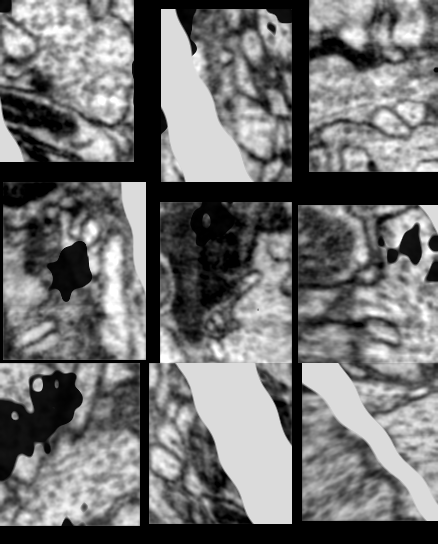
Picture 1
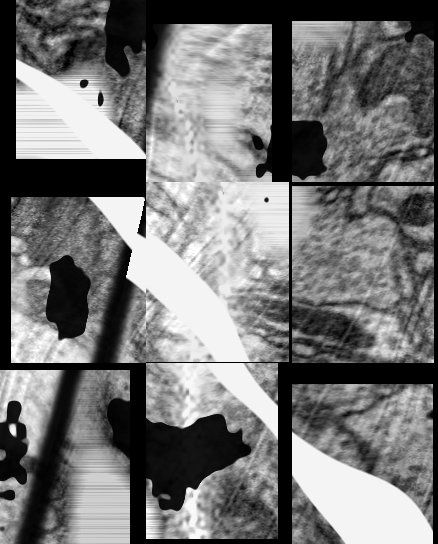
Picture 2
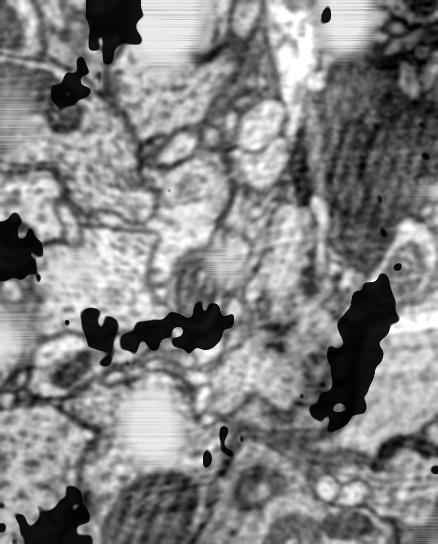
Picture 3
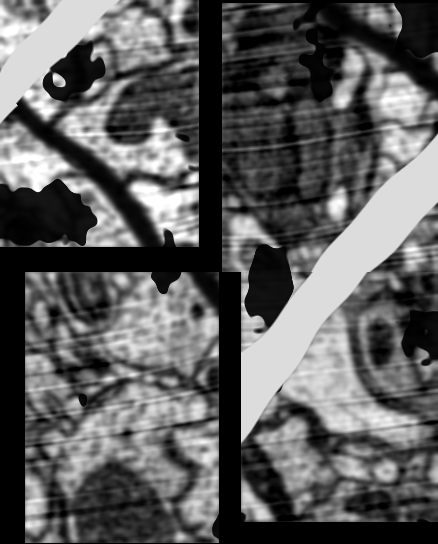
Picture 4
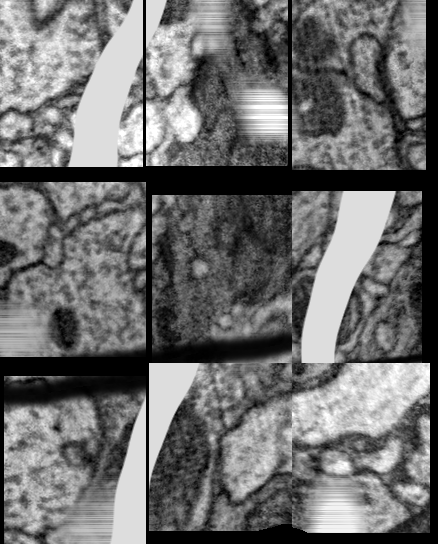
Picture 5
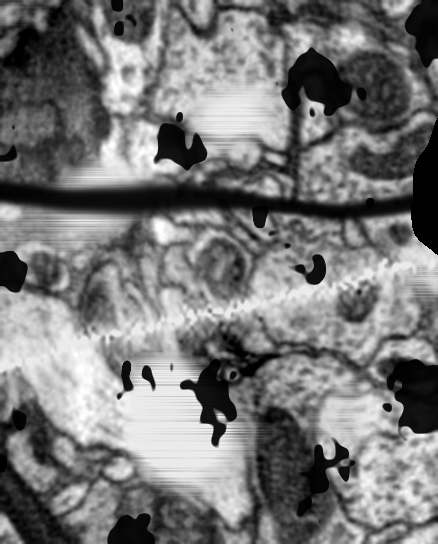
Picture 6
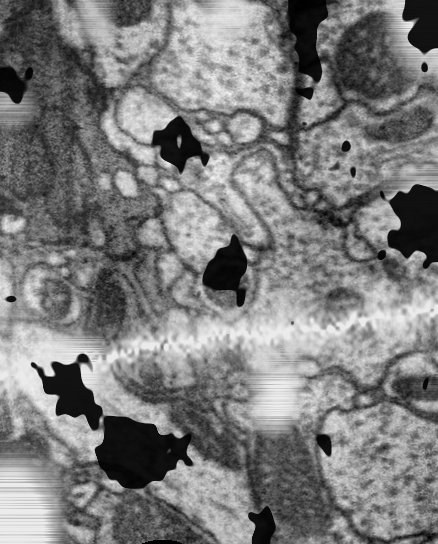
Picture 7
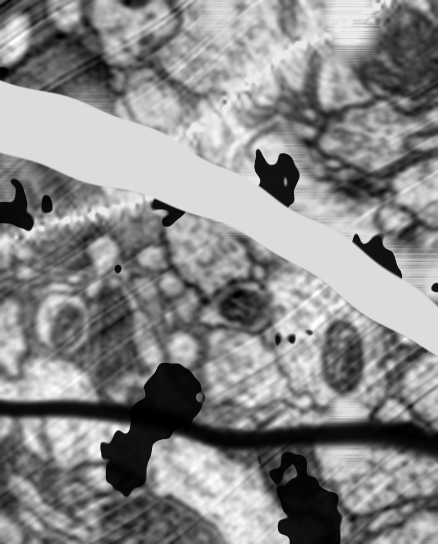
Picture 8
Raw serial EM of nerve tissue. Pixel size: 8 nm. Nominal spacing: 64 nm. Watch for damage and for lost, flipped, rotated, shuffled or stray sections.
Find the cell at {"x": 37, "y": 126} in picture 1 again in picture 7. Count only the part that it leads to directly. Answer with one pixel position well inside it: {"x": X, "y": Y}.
{"x": 416, "y": 381}

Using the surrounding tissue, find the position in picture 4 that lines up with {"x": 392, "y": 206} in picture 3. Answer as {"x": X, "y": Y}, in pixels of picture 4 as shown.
{"x": 265, "y": 200}

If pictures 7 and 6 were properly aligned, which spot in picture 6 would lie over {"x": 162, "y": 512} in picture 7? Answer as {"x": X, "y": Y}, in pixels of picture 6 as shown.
{"x": 168, "y": 494}

